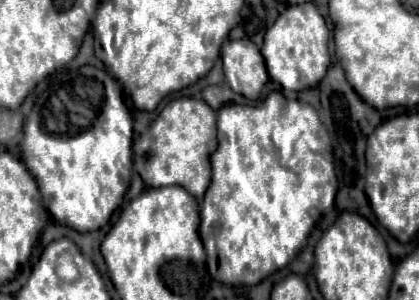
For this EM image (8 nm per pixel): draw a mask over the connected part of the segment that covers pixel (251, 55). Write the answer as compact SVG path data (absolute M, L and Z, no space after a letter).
M247 38L225 40L221 46L221 60L231 90L243 94L247 100L257 100L269 80L261 52L257 60L257 46Z

